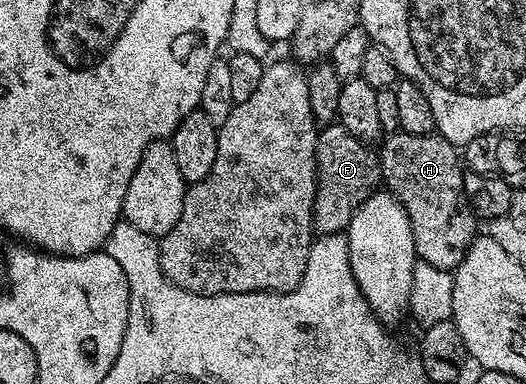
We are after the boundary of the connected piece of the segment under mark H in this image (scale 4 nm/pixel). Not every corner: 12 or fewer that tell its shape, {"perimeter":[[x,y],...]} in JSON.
{"perimeter":[[386,135],[381,178],[418,257],[456,270],[479,232],[458,149]]}

